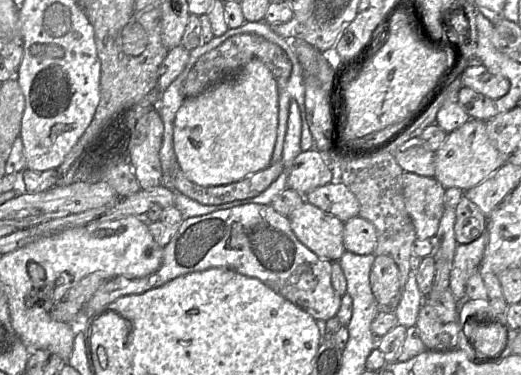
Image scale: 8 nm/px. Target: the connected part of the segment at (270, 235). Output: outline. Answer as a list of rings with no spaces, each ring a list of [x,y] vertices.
[[[250,203],[183,219],[175,235],[163,248],[162,263],[156,271],[144,277],[116,276],[106,280],[84,306],[84,310],[88,315],[95,315],[122,296],[141,294],[187,273],[219,267],[255,277],[302,308],[315,320],[327,321],[337,315],[342,297],[332,286],[331,264],[332,261],[318,257],[298,240],[288,217],[276,212],[271,205]]]

